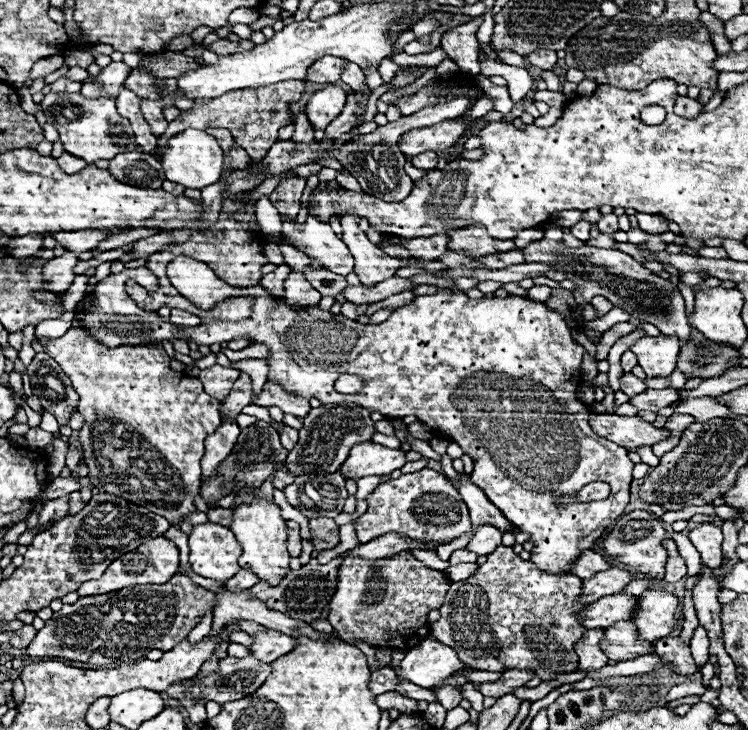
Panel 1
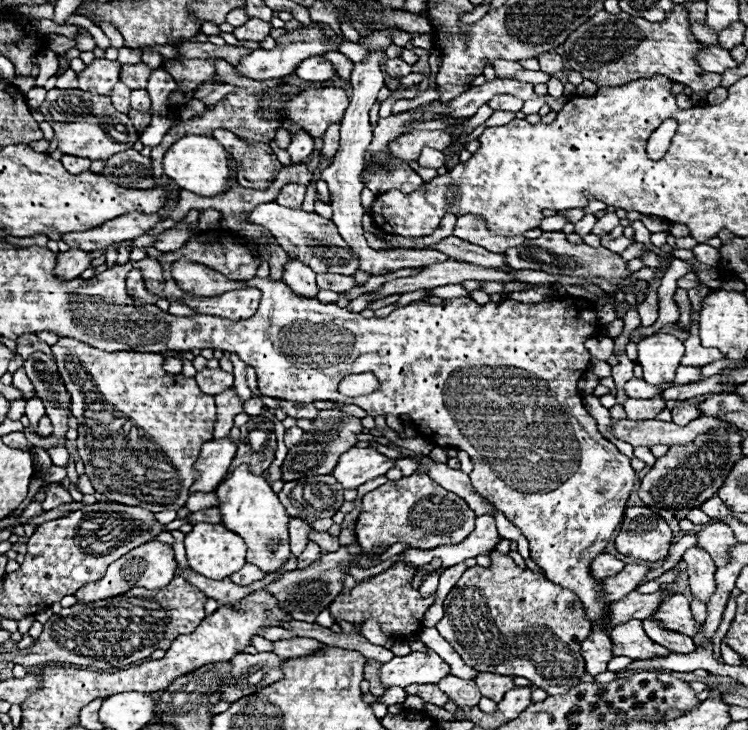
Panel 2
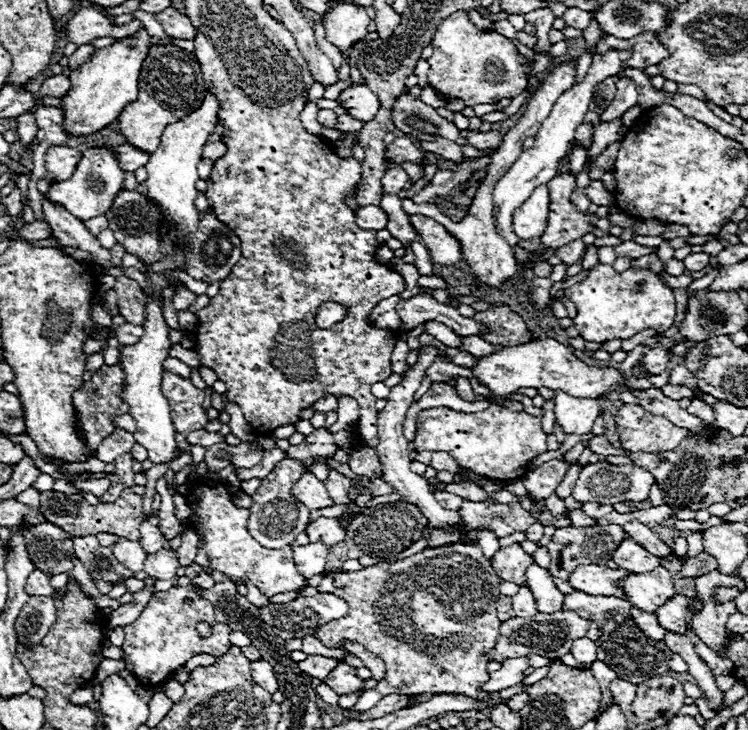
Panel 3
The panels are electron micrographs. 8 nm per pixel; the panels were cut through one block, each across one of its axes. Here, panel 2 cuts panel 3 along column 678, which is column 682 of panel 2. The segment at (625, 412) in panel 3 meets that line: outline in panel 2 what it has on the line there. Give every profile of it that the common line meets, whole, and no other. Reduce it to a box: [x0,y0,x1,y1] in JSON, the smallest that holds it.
[610,416,732,448]

